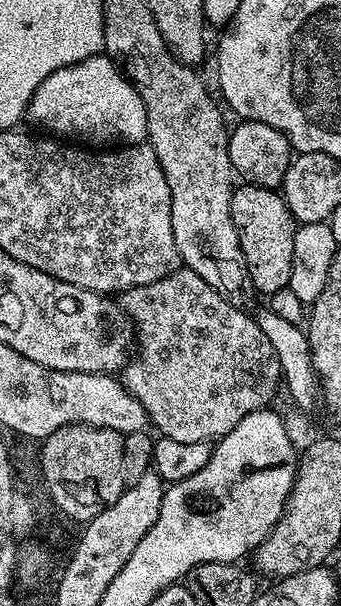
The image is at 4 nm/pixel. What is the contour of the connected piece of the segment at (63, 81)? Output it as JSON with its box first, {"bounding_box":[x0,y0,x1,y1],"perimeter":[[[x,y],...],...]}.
{"bounding_box":[27,53,148,149],"perimeter":[[[104,53],[50,73],[38,85],[27,118],[49,136],[79,141],[96,149],[105,145],[116,149],[134,147],[148,138],[146,105],[138,89]]]}

